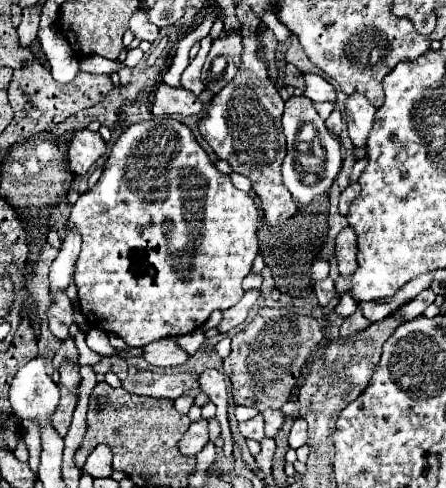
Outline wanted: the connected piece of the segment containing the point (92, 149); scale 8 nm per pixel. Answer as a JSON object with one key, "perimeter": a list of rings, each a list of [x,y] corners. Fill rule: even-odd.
{"perimeter":[[[81,129],[75,133],[69,145],[69,165],[77,175],[85,175],[91,171],[95,161],[103,157],[107,151],[107,143],[99,133],[89,129]]]}

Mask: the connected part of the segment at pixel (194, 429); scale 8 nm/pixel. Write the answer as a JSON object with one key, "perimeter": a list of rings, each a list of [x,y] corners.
{"perimeter":[[[201,417],[199,421],[193,421],[187,429],[187,433],[183,435],[183,439],[179,441],[179,451],[183,455],[197,455],[203,445],[207,443],[207,421]]]}

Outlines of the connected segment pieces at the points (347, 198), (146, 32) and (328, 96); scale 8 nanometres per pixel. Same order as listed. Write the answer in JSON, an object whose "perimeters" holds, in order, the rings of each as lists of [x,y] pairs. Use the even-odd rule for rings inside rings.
{"perimeters":[[[[351,183],[351,185],[347,185],[347,187],[343,189],[343,193],[341,193],[341,201],[339,201],[339,211],[341,211],[343,215],[347,213],[351,201],[353,201],[359,193],[361,193],[361,185],[359,185],[359,183]]],[[[139,7],[131,19],[129,19],[129,29],[133,31],[133,35],[137,39],[145,39],[145,41],[155,41],[157,35],[159,35],[159,27],[153,25],[149,21],[149,13],[145,7]]],[[[305,73],[305,83],[307,83],[307,89],[305,89],[305,95],[311,99],[311,101],[329,101],[329,103],[337,103],[337,93],[335,93],[335,87],[325,81],[321,75],[311,75],[311,73]]]]}

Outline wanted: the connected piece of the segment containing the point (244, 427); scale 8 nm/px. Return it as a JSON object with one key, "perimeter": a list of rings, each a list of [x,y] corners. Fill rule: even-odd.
{"perimeter":[[[261,415],[253,417],[251,421],[245,421],[245,423],[239,423],[239,431],[245,439],[255,439],[255,441],[261,441],[265,437],[263,433],[263,427],[265,427],[265,421]]]}

